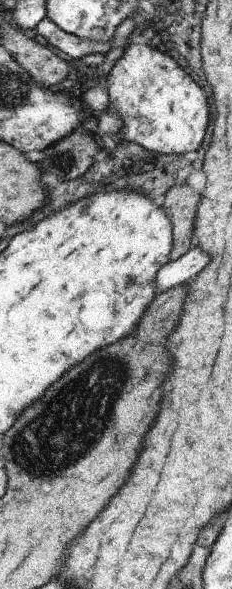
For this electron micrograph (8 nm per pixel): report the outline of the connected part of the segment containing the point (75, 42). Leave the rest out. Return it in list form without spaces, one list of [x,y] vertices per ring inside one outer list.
[[[45,16],[35,27],[35,31],[45,42],[53,47],[54,51],[64,53],[70,59],[77,60],[85,55],[102,54],[106,55],[111,47],[112,39],[105,42],[89,42],[87,39],[79,39],[75,35],[65,33],[60,27],[57,27]]]

